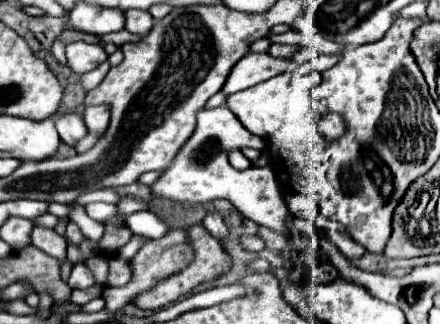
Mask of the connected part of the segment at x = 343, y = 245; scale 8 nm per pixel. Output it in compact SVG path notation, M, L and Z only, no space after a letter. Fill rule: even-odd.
M324 232L338 248L340 252L346 256L346 258L356 258L356 256L362 256L366 250L362 250L362 246L358 246L356 242L350 242L350 238L346 238L346 234L342 232L334 232L334 234L328 234Z

